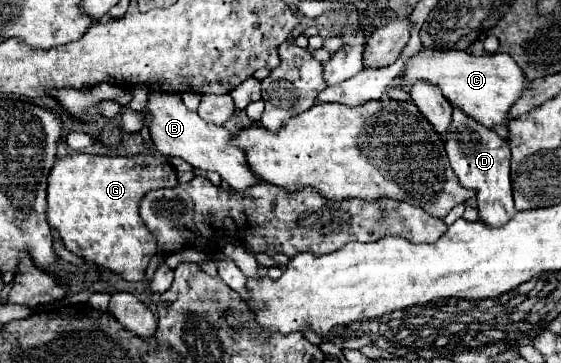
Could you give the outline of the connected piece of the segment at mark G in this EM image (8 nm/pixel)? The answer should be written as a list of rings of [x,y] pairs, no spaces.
[[[73,154],[55,160],[47,186],[47,220],[59,232],[65,248],[91,262],[107,268],[125,280],[143,280],[151,256],[157,250],[155,236],[139,218],[139,202],[149,190],[175,188],[177,172],[171,164],[149,156],[91,156]]]

